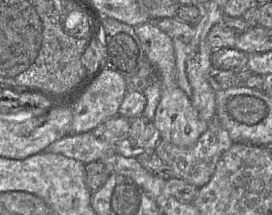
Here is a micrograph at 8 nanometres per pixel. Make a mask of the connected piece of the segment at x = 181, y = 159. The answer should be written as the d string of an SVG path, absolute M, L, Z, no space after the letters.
M215 115L208 122L207 130L198 138L194 145L182 148L164 139L160 139L155 148L155 153L170 167L172 177L181 178L197 188L201 188L210 181L221 155L233 144L234 142L230 138L228 132Z

